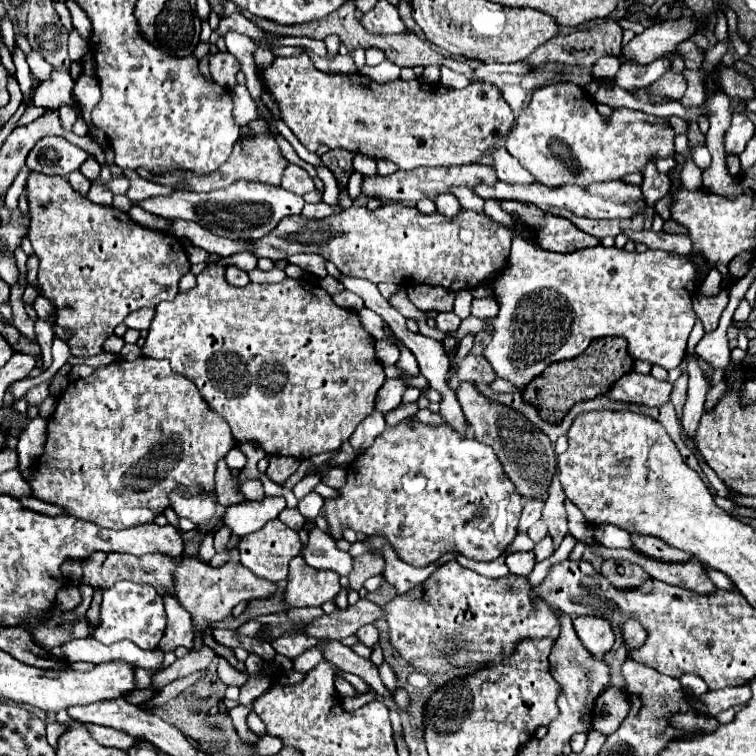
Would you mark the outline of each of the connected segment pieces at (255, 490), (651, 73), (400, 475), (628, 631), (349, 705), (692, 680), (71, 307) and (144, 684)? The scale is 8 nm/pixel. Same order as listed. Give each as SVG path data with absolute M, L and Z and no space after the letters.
M249 480L241 486L241 492L245 494L245 498L249 500L261 500L265 498L265 492L263 492L263 482L261 480Z
M673 56L657 58L657 60L653 60L653 64L633 64L629 60L629 62L621 64L613 82L625 90L649 86L649 84L653 84L653 80L659 80L667 72L667 68L671 66L671 58Z
M401 422L393 428L385 428L385 432L375 438L373 446L359 454L347 468L347 484L339 492L339 498L325 500L323 506L329 534L335 540L341 538L343 528L359 530L365 536L381 534L391 542L399 558L415 568L435 562L449 550L483 562L499 558L517 534L519 516L525 504L525 500L517 496L515 484L503 472L491 446L473 438L459 438L449 426L421 422L415 422L413 426Z
M629 620L621 628L621 632L623 632L623 640L625 640L627 648L639 648L647 638L647 632L643 630L643 626L637 620Z
M369 692L369 694L355 696L355 698L341 698L341 704L343 704L345 710L357 710L357 708L361 708L363 704L367 704L367 702L375 700L375 698L377 698L377 694L375 692Z
M684 674L680 678L683 689L691 695L699 696L708 691L705 681L695 674Z
M31 172L27 178L29 190L29 240L39 256L37 288L55 306L55 324L69 332L67 346L73 358L85 360L103 350L105 340L115 326L139 308L155 308L163 300L173 300L179 292L179 280L191 270L187 252L179 238L169 232L157 232L135 224L127 212L113 206L99 206L75 192L61 176Z
M136 667L134 672L136 688L143 690L151 686L151 678L156 672Z

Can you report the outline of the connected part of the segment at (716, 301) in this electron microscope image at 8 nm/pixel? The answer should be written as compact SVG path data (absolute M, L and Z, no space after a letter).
M728 283L727 287L721 290L717 296L713 296L713 298L707 298L703 294L695 294L695 298L693 298L693 310L703 320L705 332L711 332L711 330L717 328L719 318L721 318L721 314L723 314L725 306L728 304L728 294L733 283Z

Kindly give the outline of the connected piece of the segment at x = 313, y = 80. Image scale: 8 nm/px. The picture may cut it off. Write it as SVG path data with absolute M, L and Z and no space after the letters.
M307 54L275 58L269 66L259 68L261 82L277 100L283 122L293 130L309 152L317 152L319 144L343 148L353 154L363 154L373 160L391 160L403 170L417 166L463 166L479 162L493 152L495 146L511 132L515 122L513 110L505 102L495 84L471 82L463 90L451 90L441 84L419 84L417 80L393 80L385 84L371 82L361 74L329 74L313 66Z

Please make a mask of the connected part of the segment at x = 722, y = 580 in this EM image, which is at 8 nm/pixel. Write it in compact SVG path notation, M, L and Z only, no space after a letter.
M705 566L706 573L711 581L718 587L724 590L737 590L737 587L731 582L731 580L722 572L718 570L712 570Z

